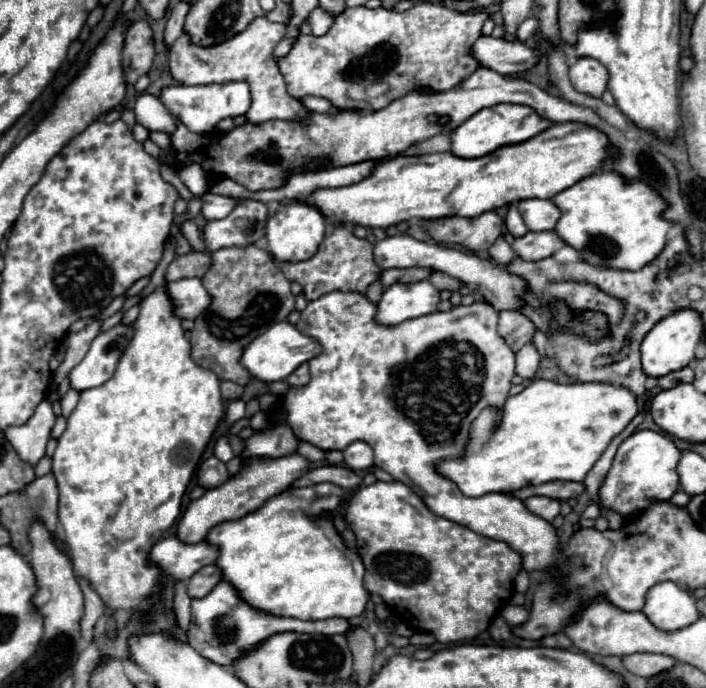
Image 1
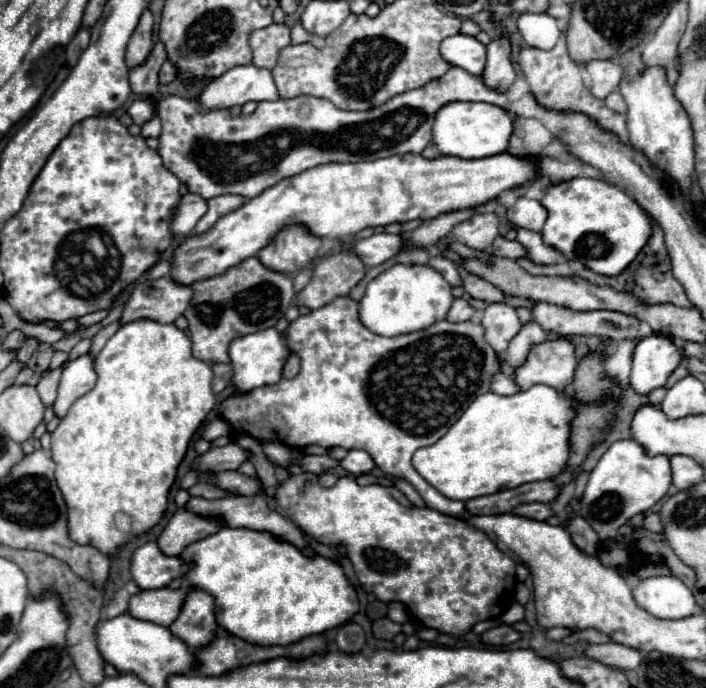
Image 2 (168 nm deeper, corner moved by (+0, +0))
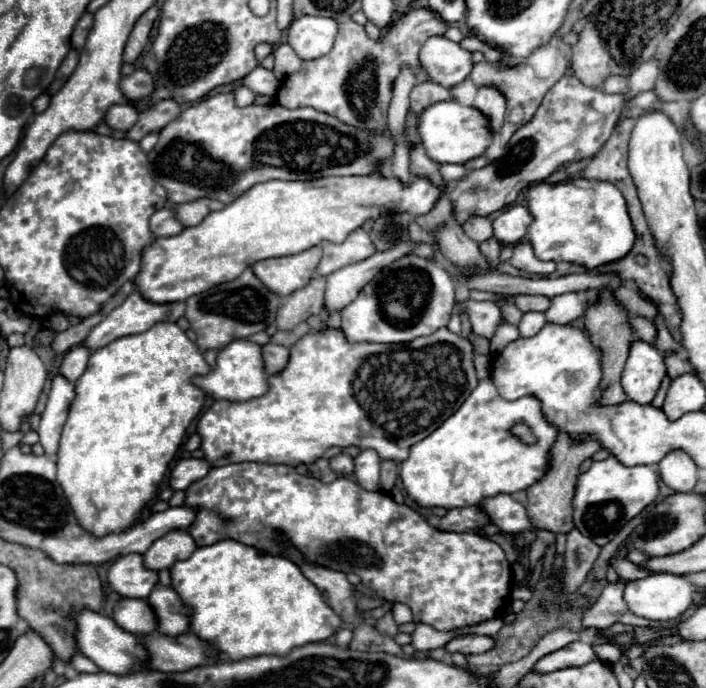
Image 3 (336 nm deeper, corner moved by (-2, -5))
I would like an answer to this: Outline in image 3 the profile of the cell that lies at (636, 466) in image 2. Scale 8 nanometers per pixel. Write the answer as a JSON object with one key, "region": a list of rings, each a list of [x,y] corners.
{"region":[[[614,456],[594,462],[588,472],[578,476],[574,496],[574,524],[576,528],[592,538],[598,546],[606,546],[616,532],[652,504],[660,494],[660,474],[654,466],[624,466]]]}

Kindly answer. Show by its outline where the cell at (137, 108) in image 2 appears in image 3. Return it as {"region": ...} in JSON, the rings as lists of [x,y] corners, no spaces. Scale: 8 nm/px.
{"region":[[[116,104],[108,110],[106,122],[114,130],[130,130],[138,120],[138,110],[130,104]]]}

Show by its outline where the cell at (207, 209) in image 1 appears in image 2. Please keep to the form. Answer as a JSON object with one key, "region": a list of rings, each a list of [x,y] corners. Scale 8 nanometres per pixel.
{"region":[[[186,193],[180,197],[178,207],[170,219],[172,237],[186,237],[194,231],[196,221],[206,213],[206,201],[200,195]]]}

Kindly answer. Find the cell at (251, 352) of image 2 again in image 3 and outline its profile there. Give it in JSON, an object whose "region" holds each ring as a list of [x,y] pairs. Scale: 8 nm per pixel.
{"region":[[[234,340],[232,344],[224,346],[218,352],[216,368],[208,376],[198,376],[194,384],[218,400],[240,402],[240,400],[250,400],[256,396],[264,396],[270,388],[268,374],[264,370],[264,348],[250,340]]]}

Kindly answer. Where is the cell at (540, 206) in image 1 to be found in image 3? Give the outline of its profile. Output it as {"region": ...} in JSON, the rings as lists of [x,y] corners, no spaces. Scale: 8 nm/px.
{"region":[[[512,206],[494,220],[494,236],[502,244],[518,244],[526,238],[532,220],[534,218],[526,206]]]}

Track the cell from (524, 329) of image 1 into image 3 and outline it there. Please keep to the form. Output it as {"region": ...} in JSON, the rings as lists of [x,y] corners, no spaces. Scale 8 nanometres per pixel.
{"region":[[[466,300],[464,310],[470,316],[472,322],[472,330],[474,334],[492,340],[496,330],[500,328],[500,324],[504,322],[502,310],[496,302],[474,302],[474,300]]]}

